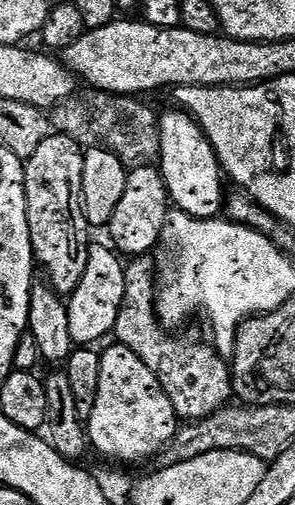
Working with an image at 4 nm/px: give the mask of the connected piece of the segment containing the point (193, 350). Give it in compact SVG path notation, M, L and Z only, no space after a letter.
M134 259L125 266L126 286L113 336L117 344L128 347L158 377L168 395L174 413L183 422L199 421L227 408L234 397L232 369L209 340L185 341L163 327L156 308L156 265L150 259Z

